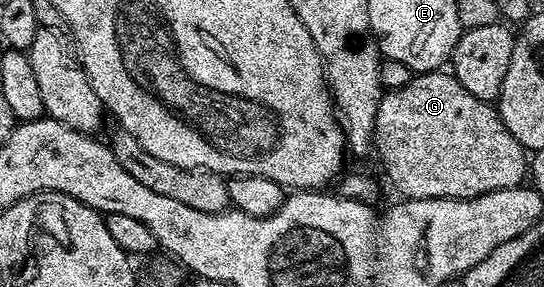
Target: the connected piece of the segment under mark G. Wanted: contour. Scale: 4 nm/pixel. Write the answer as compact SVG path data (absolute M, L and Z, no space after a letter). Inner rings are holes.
M444 69L427 70L418 73L410 82L403 84L403 88L385 90L382 93L379 112L375 116L373 146L375 147L375 154L377 150L378 156L381 157L381 166L385 169L385 174L389 177L390 184L401 193L398 195L404 196L406 199L474 198L475 196L483 196L487 192L495 192L503 188L522 185L527 178L527 151L524 146L519 144L519 140L515 140L515 136L511 136L507 124L503 124L498 107L471 96L471 92L467 92L467 88L463 88L463 84L459 84L459 80Z

